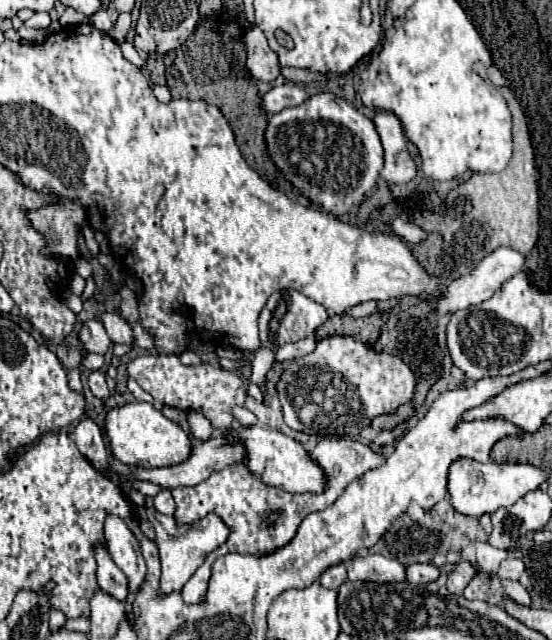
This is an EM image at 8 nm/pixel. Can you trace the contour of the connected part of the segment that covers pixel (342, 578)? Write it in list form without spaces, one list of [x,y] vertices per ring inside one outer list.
[[[343,563],[329,567],[319,579],[319,583],[325,585],[327,589],[339,589],[339,585],[345,583],[345,581],[347,581],[347,569],[345,569]]]

